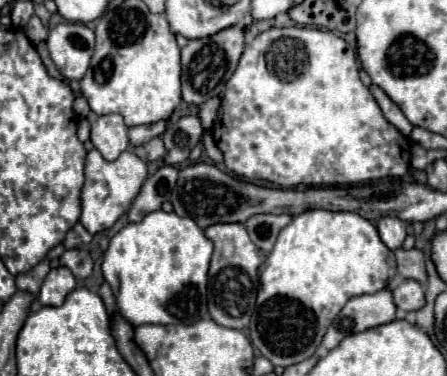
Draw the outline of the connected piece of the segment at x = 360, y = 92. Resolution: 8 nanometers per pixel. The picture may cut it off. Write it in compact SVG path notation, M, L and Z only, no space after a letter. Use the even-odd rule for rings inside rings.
M270 28L248 42L236 72L226 84L220 116L212 126L212 136L224 154L228 170L248 180L278 184L280 188L294 188L300 184L348 186L380 178L396 178L408 172L412 156L410 140L400 134L384 114L380 122L380 108L358 78L354 48L330 30ZM272 118L278 118L280 124L272 124ZM374 132L382 134L382 138L374 138Z

